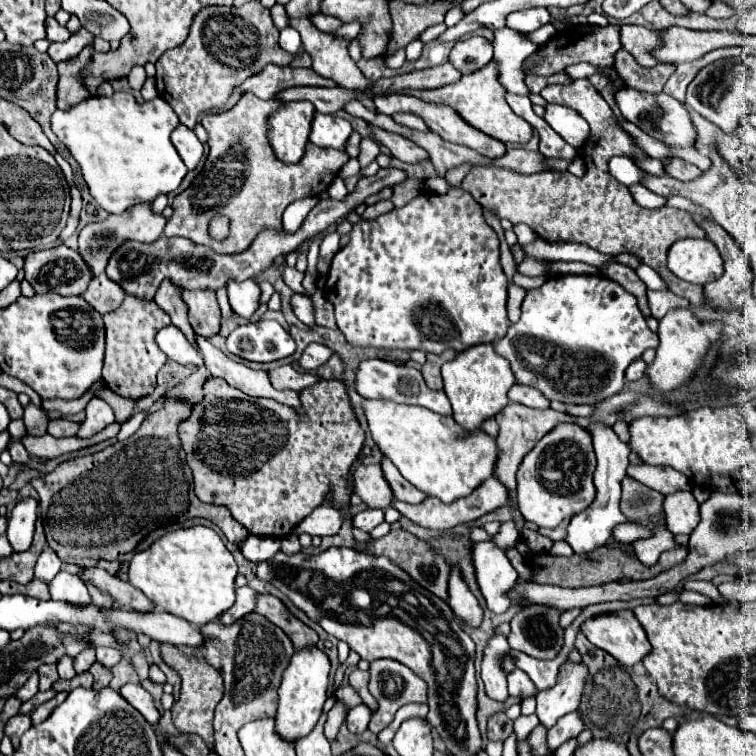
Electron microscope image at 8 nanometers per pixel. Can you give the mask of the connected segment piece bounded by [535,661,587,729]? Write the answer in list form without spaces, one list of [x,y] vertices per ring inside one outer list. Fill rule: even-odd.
[[[565,661],[559,667],[557,683],[551,689],[539,691],[537,699],[537,717],[549,729],[557,723],[559,717],[575,711],[581,703],[581,695],[587,683],[587,665]]]

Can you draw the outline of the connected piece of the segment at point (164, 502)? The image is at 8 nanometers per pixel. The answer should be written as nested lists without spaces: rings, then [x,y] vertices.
[[[165,403],[163,411],[145,417],[141,431],[133,437],[117,441],[99,453],[63,461],[55,471],[29,481],[39,493],[47,543],[61,559],[95,557],[113,561],[133,551],[155,529],[153,525],[183,523],[191,517],[213,521],[237,547],[249,537],[247,527],[235,523],[231,511],[219,505],[207,505],[193,493],[191,469],[185,463],[185,453],[177,437],[177,423],[187,419],[189,413],[191,405]]]

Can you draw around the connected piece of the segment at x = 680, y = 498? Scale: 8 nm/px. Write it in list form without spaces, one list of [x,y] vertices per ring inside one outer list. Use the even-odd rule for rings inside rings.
[[[677,491],[665,497],[667,527],[673,533],[691,533],[699,523],[699,503],[691,491]]]

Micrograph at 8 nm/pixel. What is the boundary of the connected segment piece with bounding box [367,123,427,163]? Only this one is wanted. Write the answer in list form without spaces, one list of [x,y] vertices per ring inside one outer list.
[[[367,123],[367,127],[373,133],[373,139],[379,141],[381,145],[385,145],[393,157],[397,157],[405,163],[415,163],[415,161],[427,159],[427,151],[423,151],[421,147],[415,147],[415,143],[411,143],[409,139],[403,139],[403,135],[395,135],[391,131],[375,127],[373,123]]]

